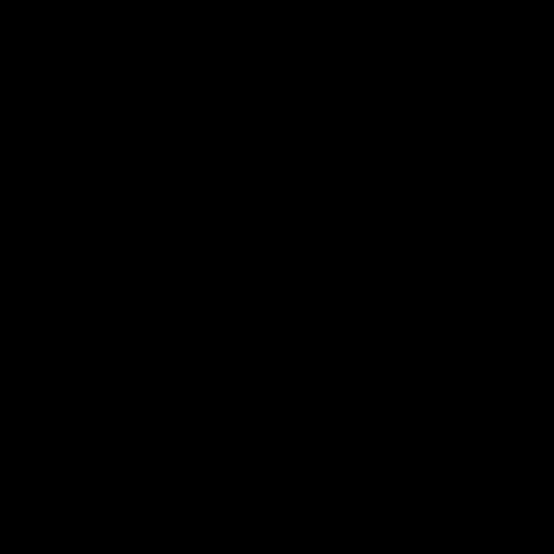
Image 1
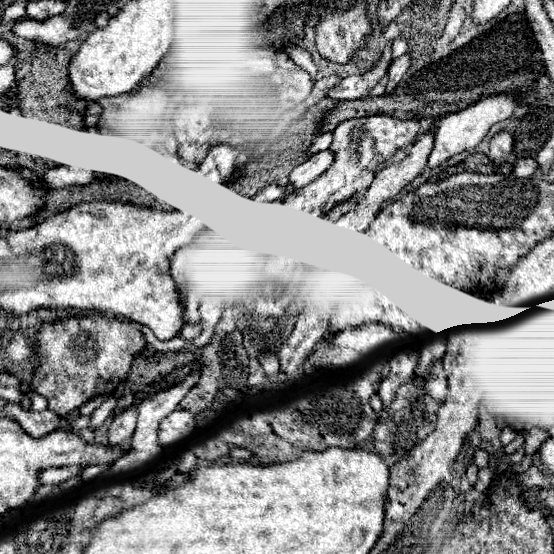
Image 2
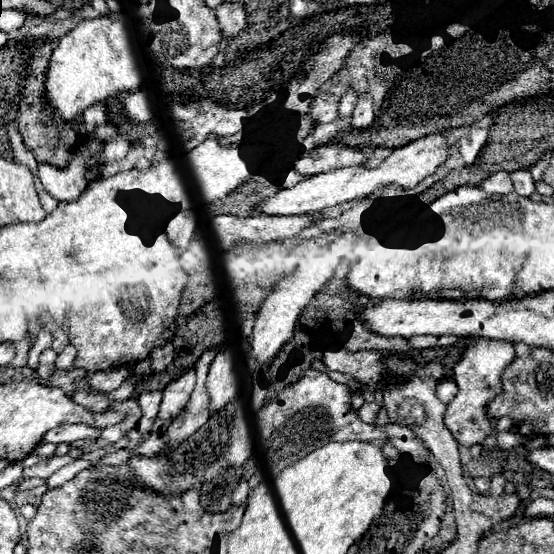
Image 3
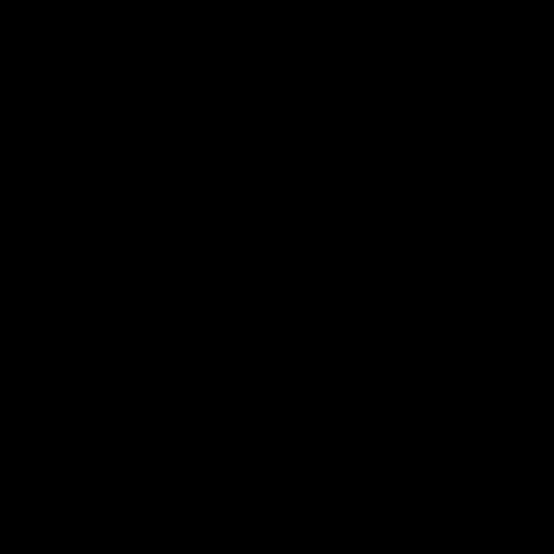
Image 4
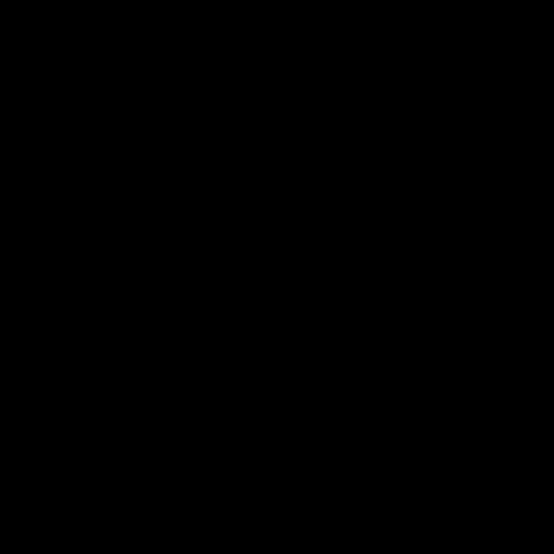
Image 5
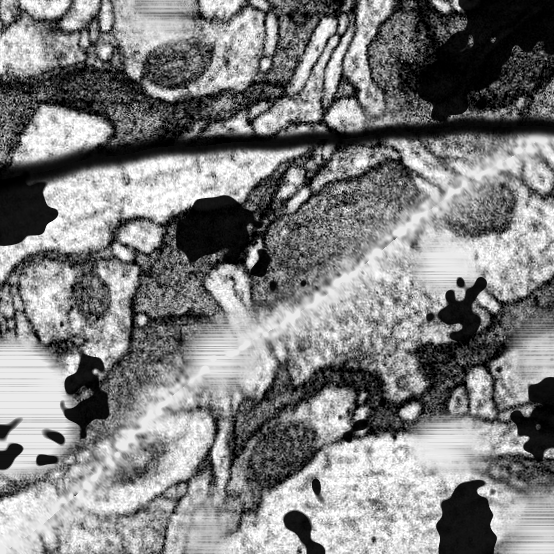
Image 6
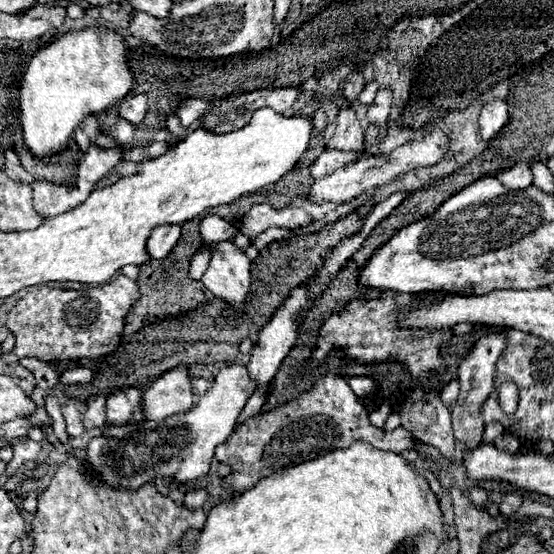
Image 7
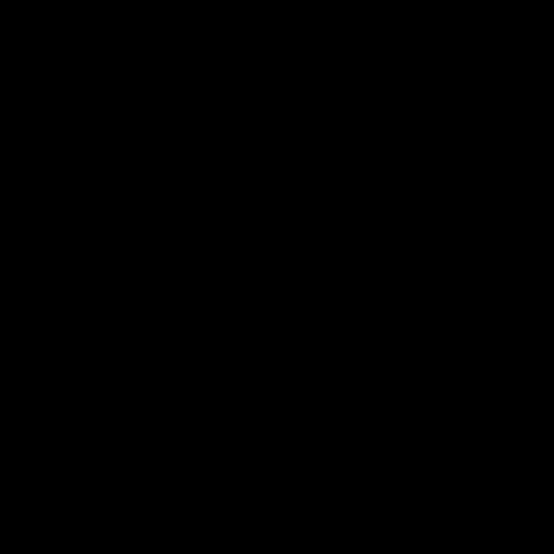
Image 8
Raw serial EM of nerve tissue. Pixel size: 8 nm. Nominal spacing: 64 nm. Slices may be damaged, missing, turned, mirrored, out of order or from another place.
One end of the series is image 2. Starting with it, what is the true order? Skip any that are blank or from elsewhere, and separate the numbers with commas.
2, 3, 7, 6

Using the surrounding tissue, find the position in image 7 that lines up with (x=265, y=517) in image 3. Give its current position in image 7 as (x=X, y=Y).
(x=234, y=521)

